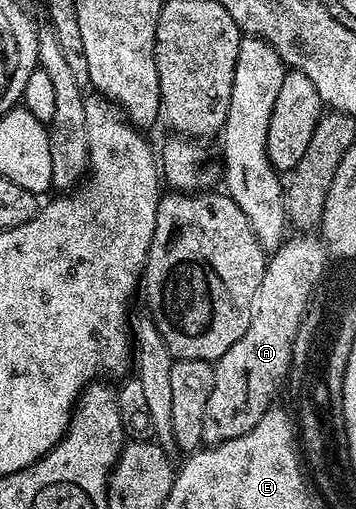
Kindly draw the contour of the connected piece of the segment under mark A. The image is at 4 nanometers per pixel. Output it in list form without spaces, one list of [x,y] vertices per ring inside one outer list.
[[[299,232],[294,236],[296,238],[288,237],[283,245],[268,257],[265,276],[261,276],[261,284],[257,284],[257,292],[253,296],[253,312],[249,328],[245,328],[245,336],[241,336],[241,340],[237,340],[237,344],[233,344],[233,348],[229,348],[229,352],[225,352],[225,356],[221,356],[214,363],[213,392],[209,392],[209,418],[213,425],[209,434],[210,437],[212,434],[215,442],[244,438],[262,420],[265,412],[272,409],[274,402],[271,401],[278,396],[283,381],[284,384],[288,381],[299,325],[306,314],[306,306],[313,302],[311,293],[314,292],[315,285],[322,280],[323,269],[329,261],[327,247],[314,233]]]

